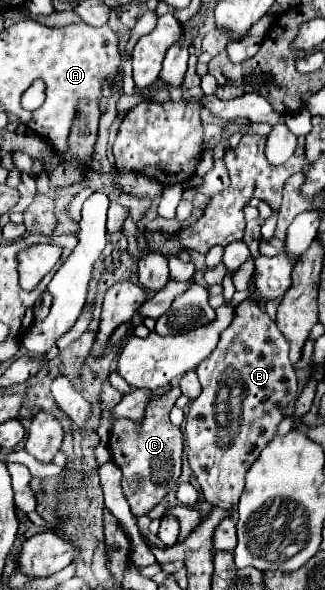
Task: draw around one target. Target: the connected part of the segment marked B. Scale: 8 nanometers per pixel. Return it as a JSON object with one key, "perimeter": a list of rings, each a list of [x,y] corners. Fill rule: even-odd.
{"perimeter":[[[249,295],[237,305],[233,323],[221,333],[211,357],[197,367],[203,391],[189,405],[185,453],[203,499],[213,507],[231,509],[237,505],[245,473],[273,439],[277,423],[297,397],[297,377],[287,355],[287,339],[255,301],[255,295]],[[233,405],[237,405],[237,411],[233,411]]]}

